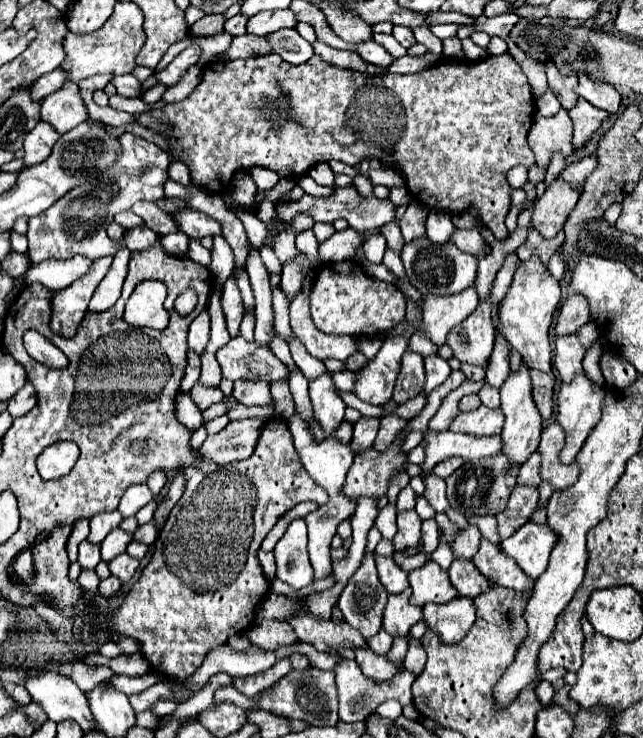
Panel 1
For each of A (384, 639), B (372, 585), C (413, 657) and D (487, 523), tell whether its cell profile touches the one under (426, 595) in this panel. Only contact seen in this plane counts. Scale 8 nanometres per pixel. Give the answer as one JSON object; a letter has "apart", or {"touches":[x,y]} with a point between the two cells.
{"A":"apart","B":"apart","C":"apart","D":"apart"}

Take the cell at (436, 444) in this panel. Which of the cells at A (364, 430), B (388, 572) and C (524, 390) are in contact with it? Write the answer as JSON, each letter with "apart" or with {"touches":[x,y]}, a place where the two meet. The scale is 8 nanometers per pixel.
{"A":"apart","B":"apart","C":{"touches":[502,443]}}

